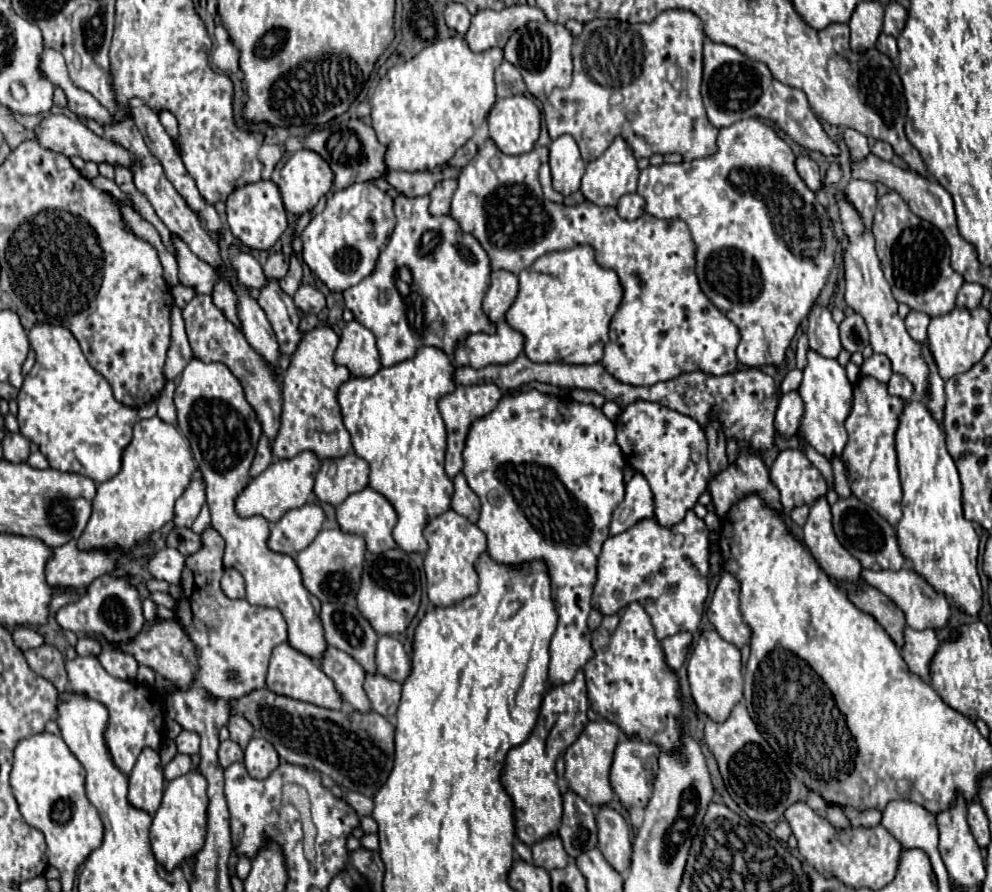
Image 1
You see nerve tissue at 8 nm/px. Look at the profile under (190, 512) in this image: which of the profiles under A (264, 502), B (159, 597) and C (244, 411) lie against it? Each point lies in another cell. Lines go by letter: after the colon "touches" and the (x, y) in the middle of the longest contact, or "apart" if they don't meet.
A: apart
B: apart
C: touches (204, 481)

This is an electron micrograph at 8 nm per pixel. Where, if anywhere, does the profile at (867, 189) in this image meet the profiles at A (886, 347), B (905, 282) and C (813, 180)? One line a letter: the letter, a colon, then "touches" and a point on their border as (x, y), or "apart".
A: touches (857, 213)
B: touches (874, 212)
C: apart

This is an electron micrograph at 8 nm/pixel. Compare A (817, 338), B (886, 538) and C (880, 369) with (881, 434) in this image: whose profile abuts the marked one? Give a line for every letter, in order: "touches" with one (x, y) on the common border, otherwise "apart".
A: apart
B: touches (873, 509)
C: touches (874, 379)

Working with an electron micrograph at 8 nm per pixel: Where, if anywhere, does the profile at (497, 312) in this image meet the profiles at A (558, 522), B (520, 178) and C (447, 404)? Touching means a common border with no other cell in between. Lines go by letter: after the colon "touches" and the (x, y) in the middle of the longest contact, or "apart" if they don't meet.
A: apart
B: touches (506, 270)
C: apart

